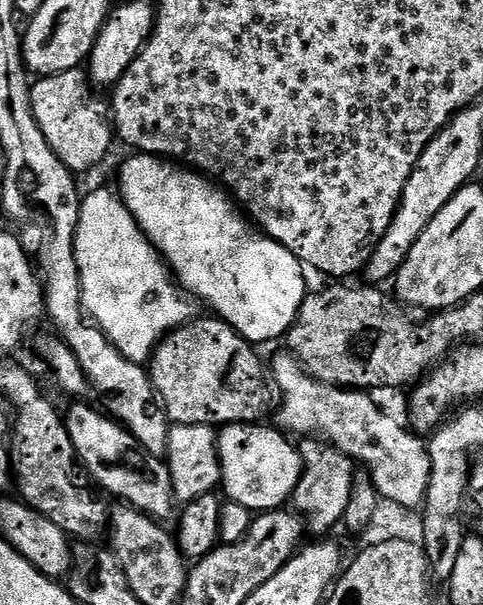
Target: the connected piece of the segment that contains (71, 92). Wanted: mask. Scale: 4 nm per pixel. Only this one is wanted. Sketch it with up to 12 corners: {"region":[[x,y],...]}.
{"region":[[82,67],[40,76],[31,109],[71,172],[111,152],[109,104]]}

